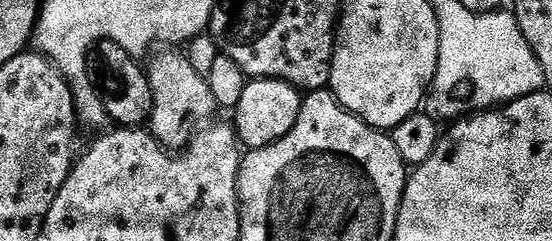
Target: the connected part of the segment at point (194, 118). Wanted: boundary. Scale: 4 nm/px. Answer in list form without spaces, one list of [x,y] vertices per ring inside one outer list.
[[[163,48],[160,50],[163,50],[163,51],[161,51],[160,54],[157,55],[156,58],[152,60],[151,66],[148,65],[146,67],[147,79],[149,80],[149,84],[153,88],[153,112],[151,113],[151,120],[149,123],[149,133],[151,133],[153,137],[155,137],[156,140],[159,141],[159,145],[165,147],[166,150],[169,150],[172,152],[178,152],[189,145],[192,138],[195,137],[200,127],[202,127],[204,123],[206,123],[208,119],[210,119],[207,117],[209,117],[210,114],[213,112],[216,113],[217,107],[216,107],[215,101],[213,100],[213,92],[209,92],[209,84],[207,83],[206,77],[203,77],[197,74],[196,69],[193,68],[193,66],[190,63],[190,60],[188,60],[186,53],[180,52],[180,54],[178,54],[178,52],[175,51],[178,49],[175,49],[175,48]]]

